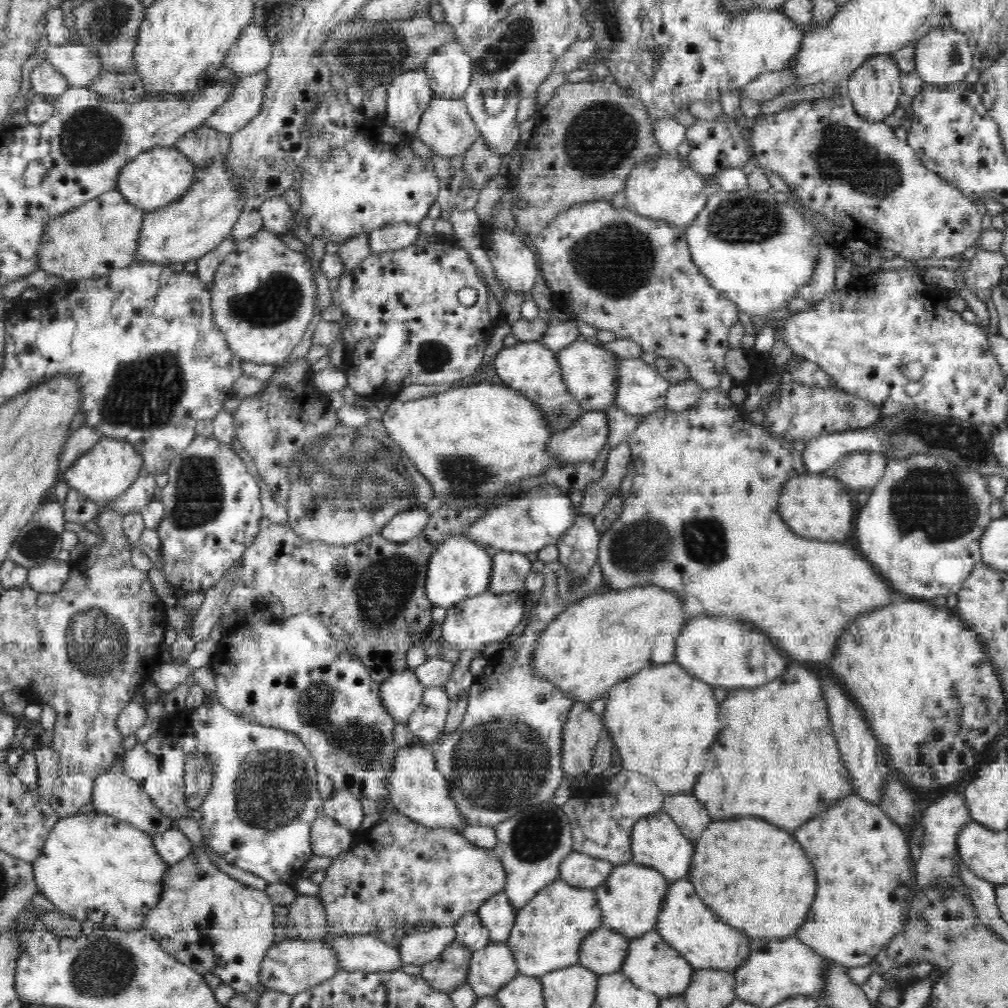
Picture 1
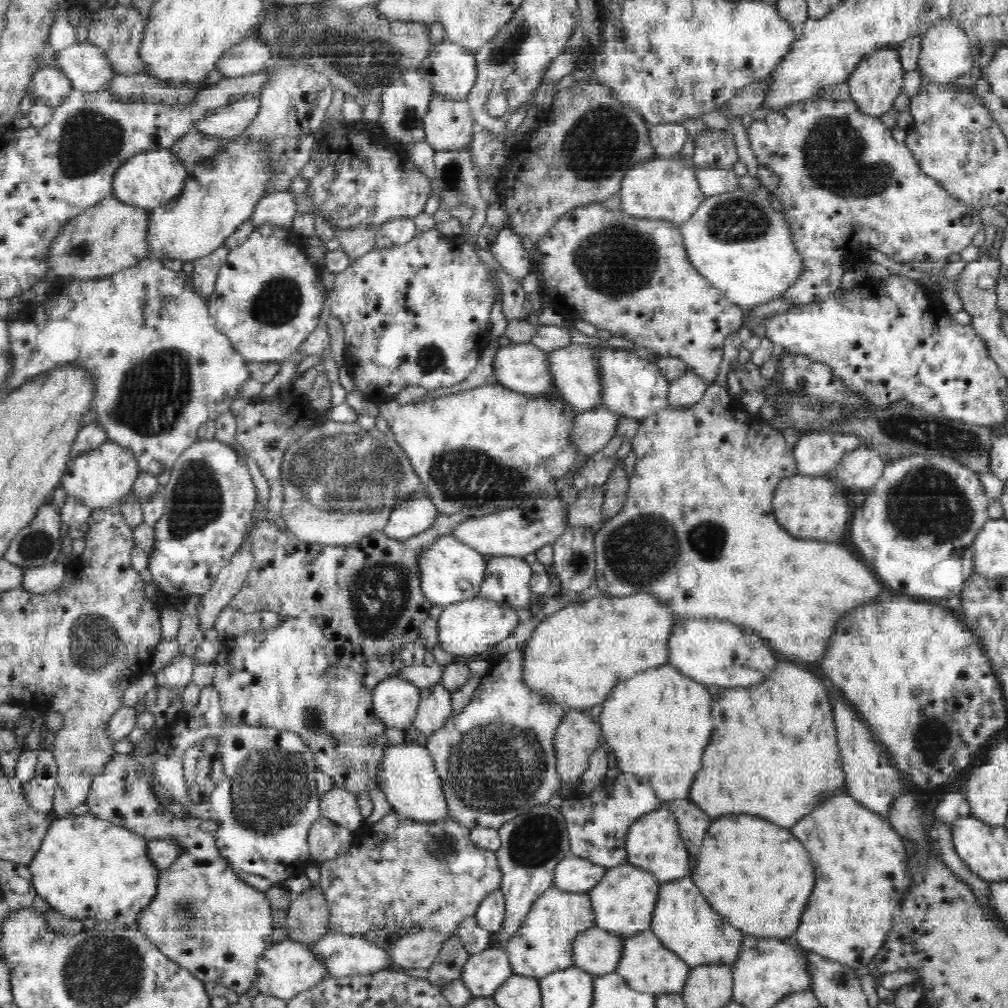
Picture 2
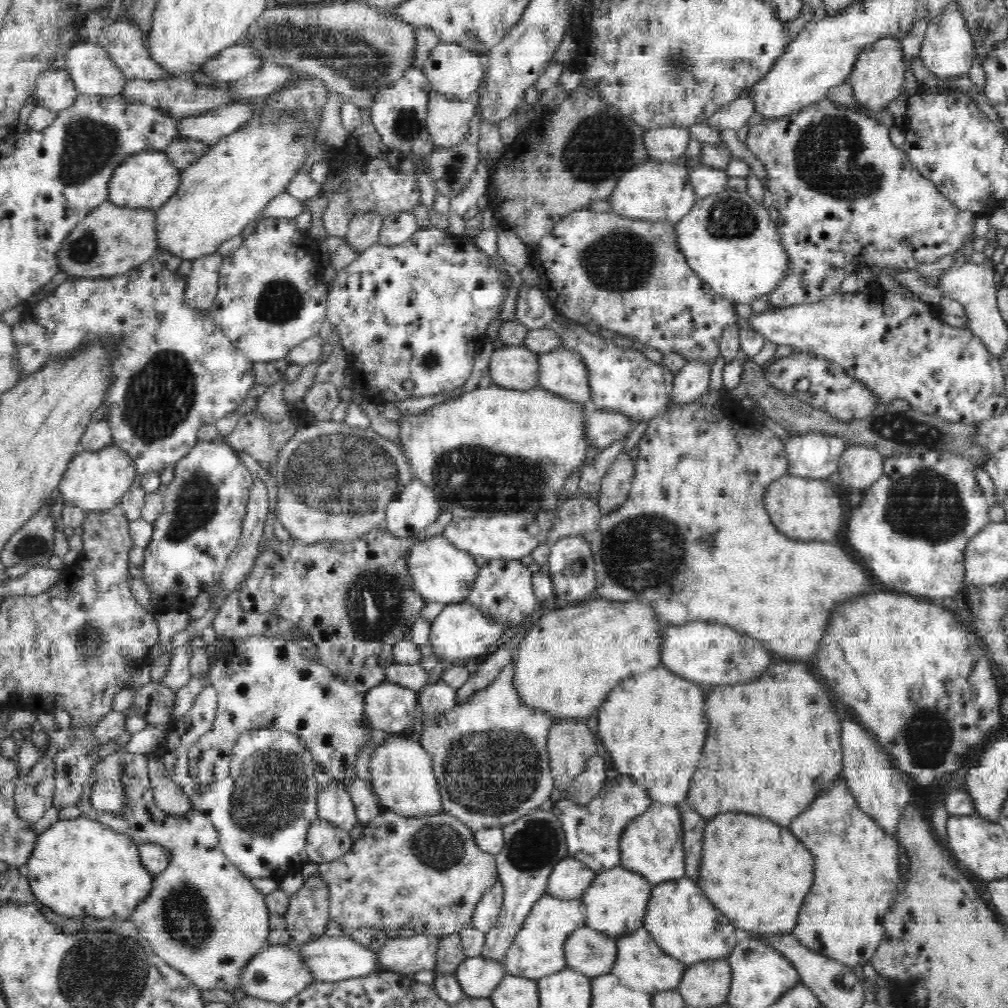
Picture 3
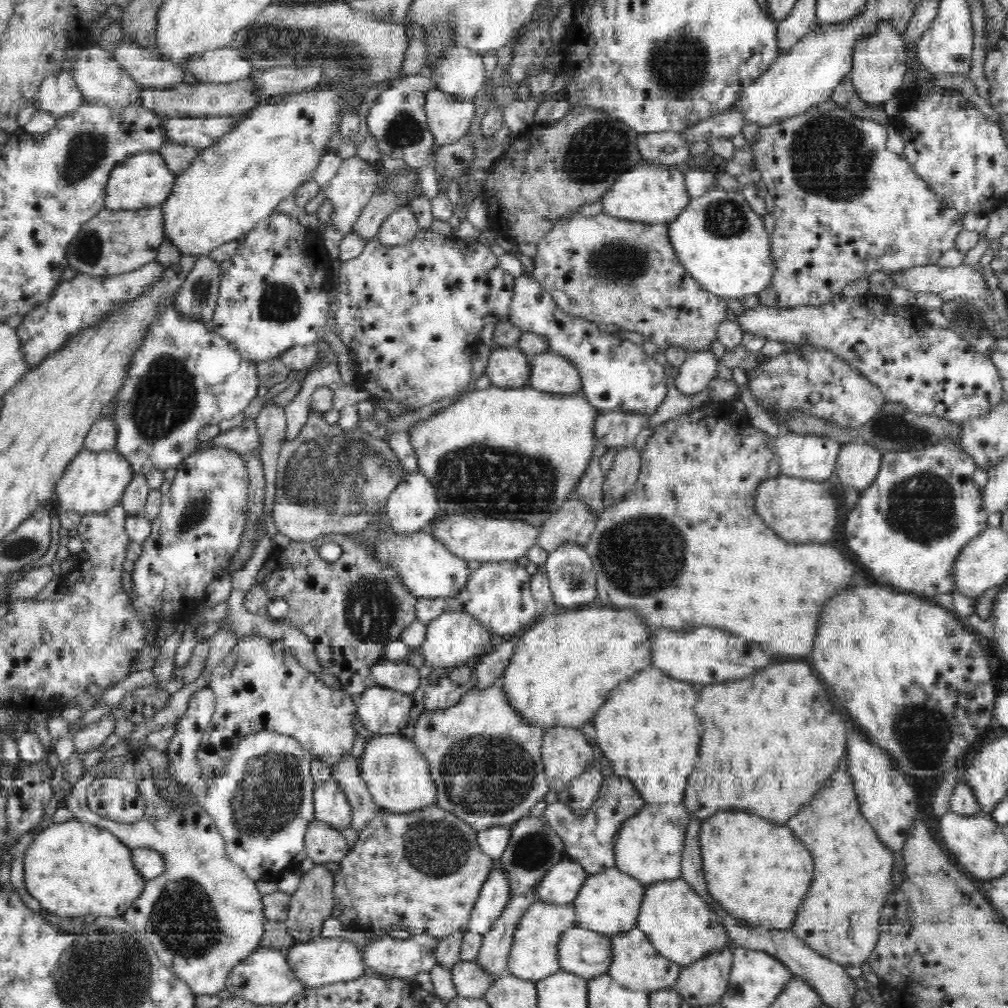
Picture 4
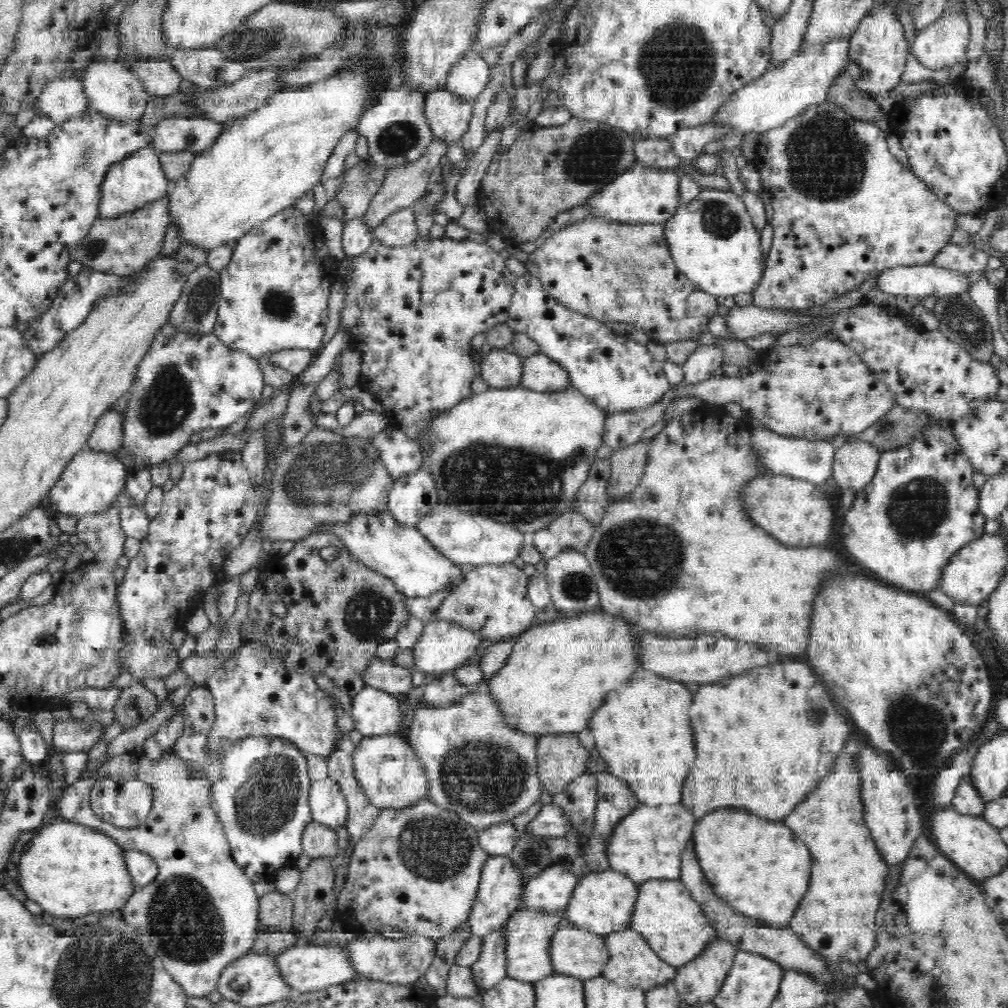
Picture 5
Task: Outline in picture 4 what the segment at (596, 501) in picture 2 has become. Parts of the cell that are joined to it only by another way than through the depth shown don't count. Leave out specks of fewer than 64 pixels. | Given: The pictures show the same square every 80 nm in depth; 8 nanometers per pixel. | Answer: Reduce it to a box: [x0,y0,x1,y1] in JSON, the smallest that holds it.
[537,497,597,553]

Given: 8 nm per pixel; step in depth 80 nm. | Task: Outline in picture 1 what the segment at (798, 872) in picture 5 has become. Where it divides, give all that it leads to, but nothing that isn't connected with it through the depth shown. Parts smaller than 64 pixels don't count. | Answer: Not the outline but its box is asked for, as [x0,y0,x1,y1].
[688,817,816,939]

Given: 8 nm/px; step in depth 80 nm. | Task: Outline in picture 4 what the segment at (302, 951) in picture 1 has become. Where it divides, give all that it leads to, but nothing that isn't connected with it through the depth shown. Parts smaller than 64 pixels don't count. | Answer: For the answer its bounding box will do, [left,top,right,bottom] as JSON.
[226,948,305,1005]

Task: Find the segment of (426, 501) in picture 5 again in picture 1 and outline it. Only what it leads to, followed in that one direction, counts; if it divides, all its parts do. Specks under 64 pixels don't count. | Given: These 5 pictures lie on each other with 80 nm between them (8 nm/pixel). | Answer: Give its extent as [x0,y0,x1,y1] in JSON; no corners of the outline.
[381,508,431,542]

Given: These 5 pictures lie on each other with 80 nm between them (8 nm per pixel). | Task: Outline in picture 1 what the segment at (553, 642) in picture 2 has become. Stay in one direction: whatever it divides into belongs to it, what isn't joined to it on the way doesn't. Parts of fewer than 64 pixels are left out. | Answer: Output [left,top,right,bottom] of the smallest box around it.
[534,583,683,702]

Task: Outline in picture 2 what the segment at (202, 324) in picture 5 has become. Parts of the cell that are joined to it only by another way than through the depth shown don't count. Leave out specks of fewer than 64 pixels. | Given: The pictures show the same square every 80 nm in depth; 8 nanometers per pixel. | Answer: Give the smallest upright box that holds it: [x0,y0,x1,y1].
[191,245,229,300]

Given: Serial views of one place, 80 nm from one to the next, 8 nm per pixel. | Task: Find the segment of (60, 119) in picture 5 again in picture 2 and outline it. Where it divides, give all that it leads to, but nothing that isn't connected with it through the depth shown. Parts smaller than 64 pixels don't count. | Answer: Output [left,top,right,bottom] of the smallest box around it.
[31,65,73,106]

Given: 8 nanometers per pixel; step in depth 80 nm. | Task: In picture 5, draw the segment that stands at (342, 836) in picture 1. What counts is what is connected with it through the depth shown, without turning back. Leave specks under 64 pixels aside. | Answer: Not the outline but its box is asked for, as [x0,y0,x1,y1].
[302,821,341,861]

